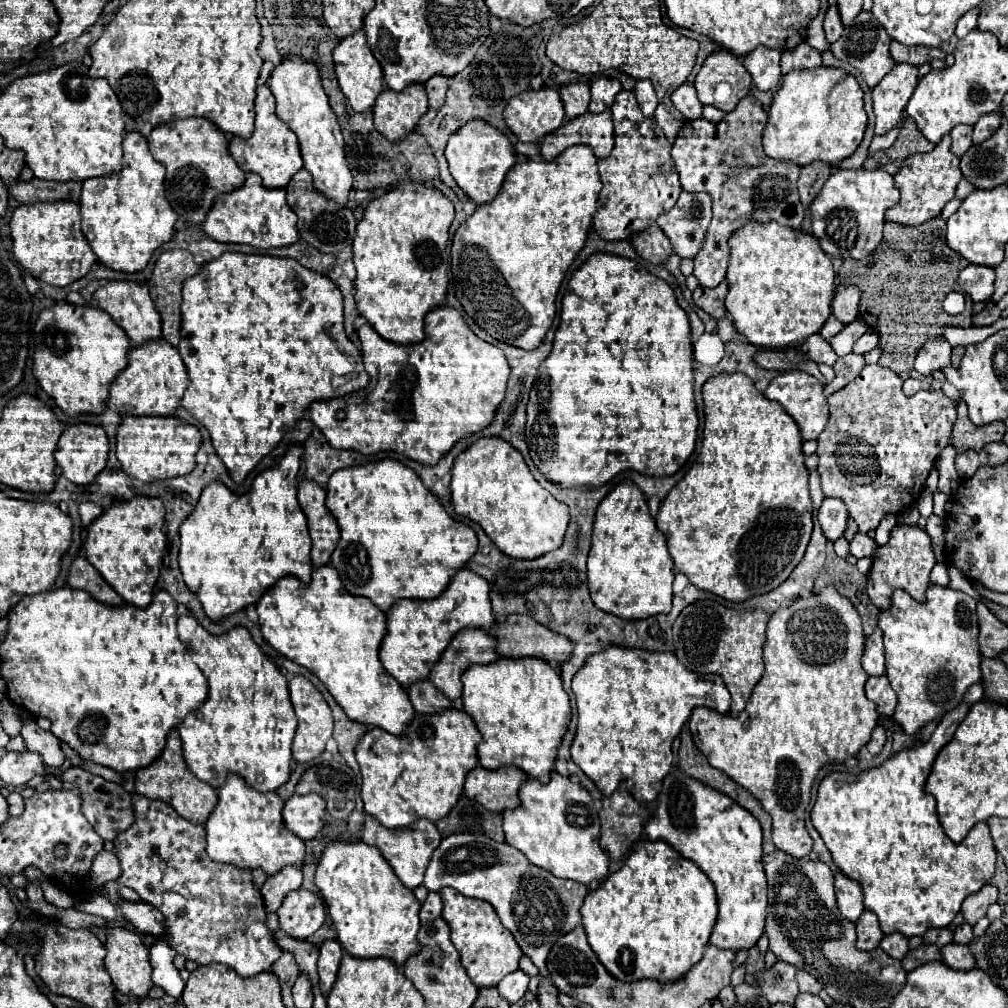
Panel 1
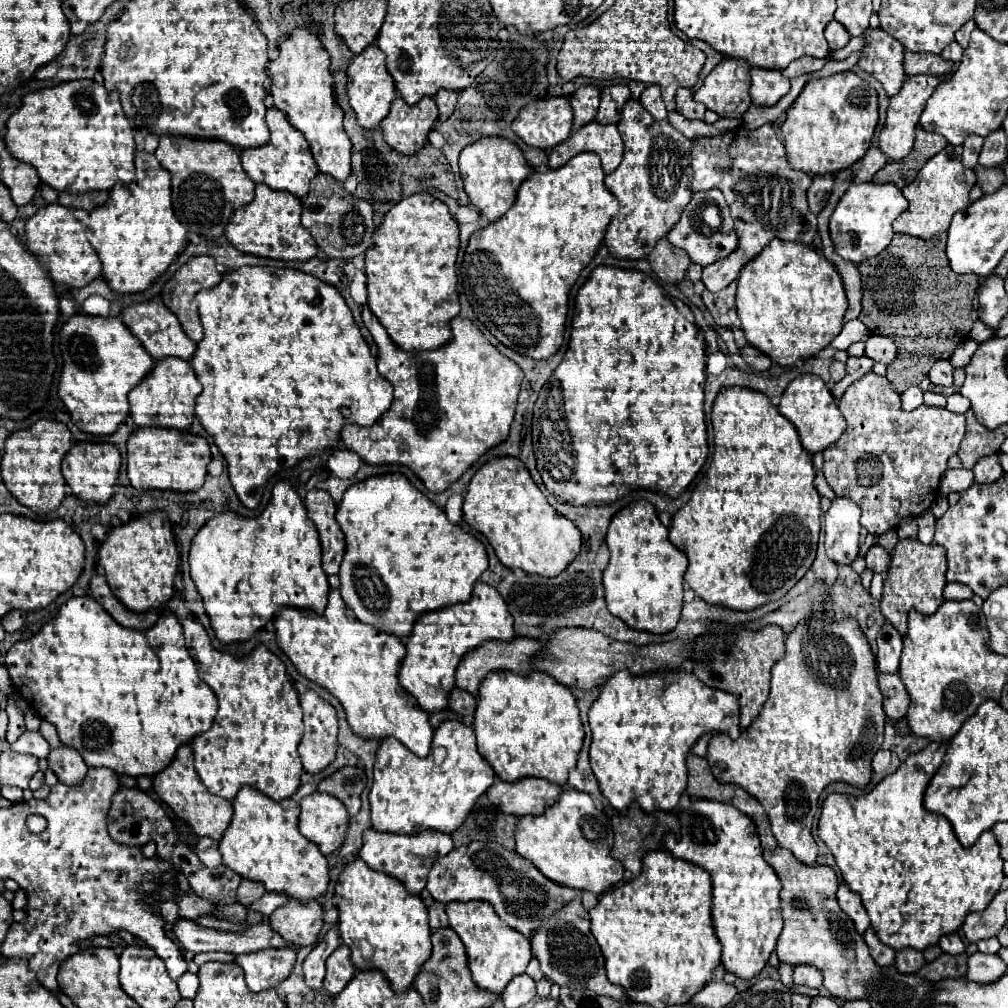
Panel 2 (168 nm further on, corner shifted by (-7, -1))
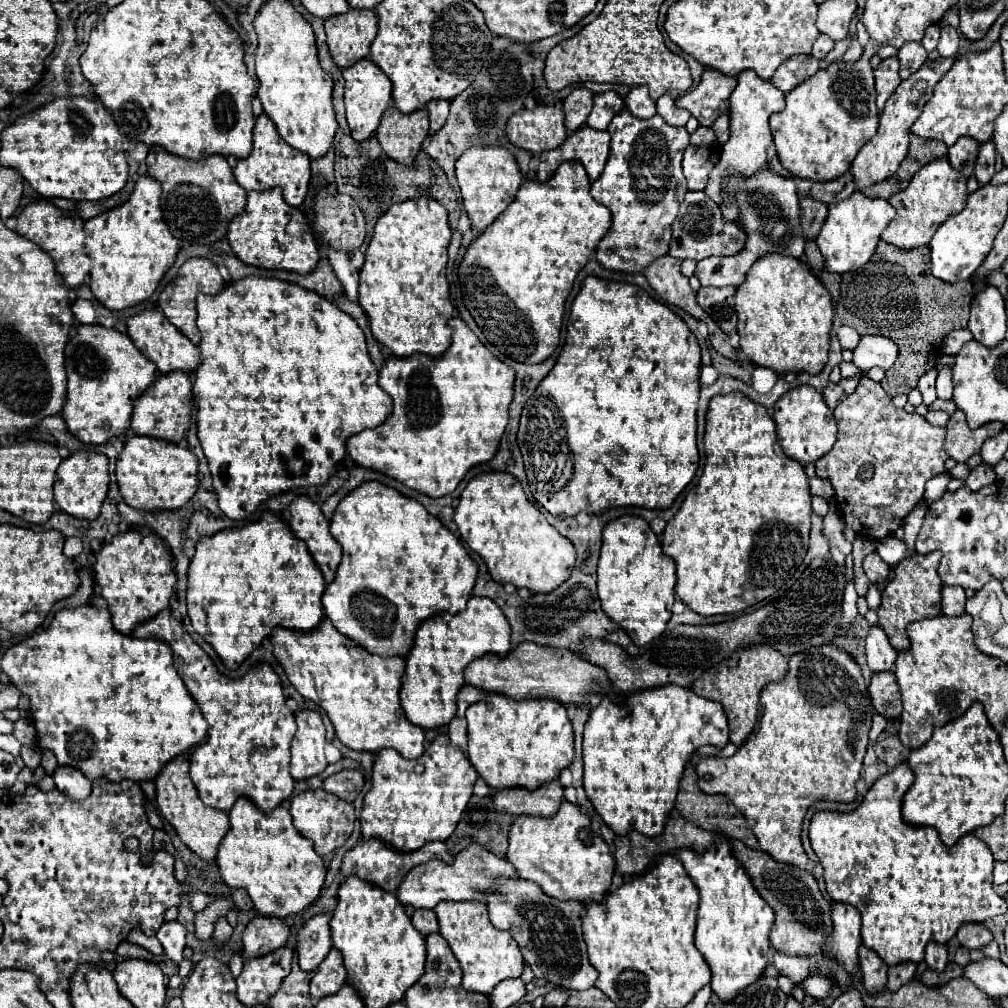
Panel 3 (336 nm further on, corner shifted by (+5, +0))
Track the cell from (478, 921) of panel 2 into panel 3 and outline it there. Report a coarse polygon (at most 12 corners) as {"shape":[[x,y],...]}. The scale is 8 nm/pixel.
{"shape":[[440,902],[434,912],[464,972],[488,996],[522,976],[524,958],[484,902]]}

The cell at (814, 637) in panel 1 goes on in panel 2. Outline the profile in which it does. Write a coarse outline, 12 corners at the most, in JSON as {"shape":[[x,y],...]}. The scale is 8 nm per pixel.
{"shape":[[856,619],[802,621],[720,783],[812,865],[832,781],[868,785],[886,715]]}

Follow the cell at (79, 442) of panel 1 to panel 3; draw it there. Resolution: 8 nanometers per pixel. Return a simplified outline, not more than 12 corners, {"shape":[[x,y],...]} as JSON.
{"shape":[[80,450],[62,460],[54,500],[96,520],[110,484],[108,458]]}

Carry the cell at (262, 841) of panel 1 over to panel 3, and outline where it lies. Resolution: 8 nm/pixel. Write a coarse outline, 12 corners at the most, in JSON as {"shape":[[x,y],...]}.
{"shape":[[278,806],[230,810],[216,864],[260,914],[310,906],[326,880]]}

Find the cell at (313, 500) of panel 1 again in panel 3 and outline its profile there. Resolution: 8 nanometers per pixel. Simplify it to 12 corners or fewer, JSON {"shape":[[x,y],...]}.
{"shape":[[308,496],[290,504],[288,526],[302,538],[324,574],[342,558],[328,520]]}

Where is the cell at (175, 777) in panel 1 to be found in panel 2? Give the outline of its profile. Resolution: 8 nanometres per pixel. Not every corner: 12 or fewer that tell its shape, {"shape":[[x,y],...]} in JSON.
{"shape":[[190,745],[154,775],[156,795],[198,837],[218,841],[232,803],[200,783]]}

